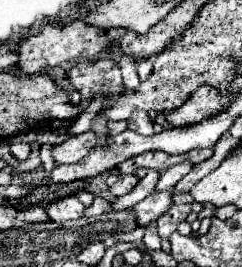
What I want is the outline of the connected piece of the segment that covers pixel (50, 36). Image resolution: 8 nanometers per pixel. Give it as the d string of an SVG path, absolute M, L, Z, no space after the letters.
M72 21L66 25L46 25L38 35L32 35L28 39L24 39L18 49L18 67L22 69L22 73L26 75L36 75L46 67L56 67L62 63L76 63L82 59L92 59L98 53L102 53L104 49L108 49L108 45L122 37L126 31L120 29L98 29L92 25L86 25L84 21Z

